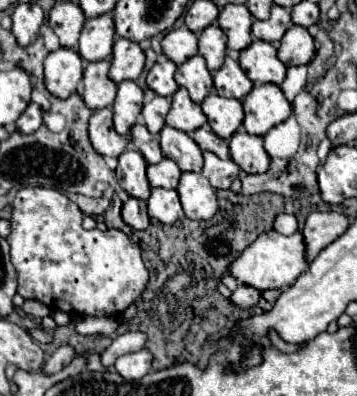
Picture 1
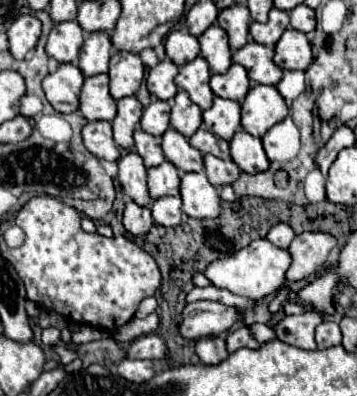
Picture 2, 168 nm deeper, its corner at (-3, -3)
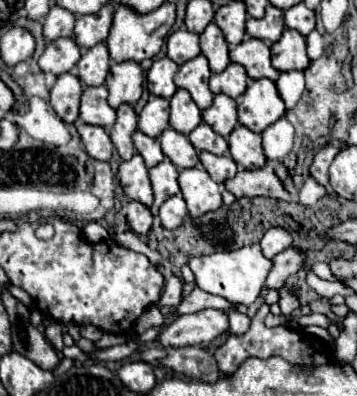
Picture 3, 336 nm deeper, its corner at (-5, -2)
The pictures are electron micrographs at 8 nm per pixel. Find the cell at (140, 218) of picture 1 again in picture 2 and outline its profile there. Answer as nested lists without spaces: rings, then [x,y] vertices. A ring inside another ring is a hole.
[[[134,201],[126,203],[124,227],[126,227],[128,233],[132,233],[132,235],[146,235],[152,225],[154,225],[154,221],[152,221],[152,215],[150,215],[148,207],[140,207]]]

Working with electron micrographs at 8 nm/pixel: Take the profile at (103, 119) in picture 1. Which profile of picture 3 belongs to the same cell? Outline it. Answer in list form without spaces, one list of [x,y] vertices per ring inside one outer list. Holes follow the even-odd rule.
[[[80,122],[78,132],[80,132],[80,138],[82,138],[86,152],[92,158],[96,158],[96,160],[110,160],[112,158],[114,146],[112,146],[108,132],[102,126],[92,126],[92,124]]]

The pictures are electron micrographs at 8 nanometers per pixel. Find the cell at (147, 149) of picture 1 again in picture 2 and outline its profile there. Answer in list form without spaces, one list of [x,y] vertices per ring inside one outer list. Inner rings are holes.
[[[142,129],[134,131],[134,145],[136,145],[136,153],[144,159],[146,169],[156,167],[166,159],[164,153],[162,153],[162,147],[160,147],[160,139],[148,135]]]

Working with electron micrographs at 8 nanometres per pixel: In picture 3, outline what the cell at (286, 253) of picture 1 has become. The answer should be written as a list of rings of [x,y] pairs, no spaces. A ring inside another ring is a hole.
[[[250,244],[234,252],[216,252],[210,256],[196,256],[188,262],[188,266],[192,268],[196,276],[196,286],[202,288],[204,292],[218,294],[234,304],[250,306],[260,296],[260,290],[272,268],[272,260],[264,258],[258,244]]]

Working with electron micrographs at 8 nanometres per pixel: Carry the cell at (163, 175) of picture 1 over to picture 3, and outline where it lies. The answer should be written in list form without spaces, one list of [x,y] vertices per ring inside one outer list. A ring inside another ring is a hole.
[[[166,158],[164,162],[150,168],[150,182],[154,194],[154,202],[150,207],[152,214],[158,215],[160,204],[174,194],[180,194],[178,186],[178,168]]]

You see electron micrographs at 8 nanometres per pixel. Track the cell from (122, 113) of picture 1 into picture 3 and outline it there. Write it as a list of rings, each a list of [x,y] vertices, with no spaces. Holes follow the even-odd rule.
[[[122,104],[116,110],[118,118],[110,130],[110,138],[114,142],[114,148],[118,150],[118,154],[122,156],[122,160],[128,160],[134,156],[134,144],[132,144],[132,134],[136,132],[136,124],[138,124],[138,116],[134,112],[132,104]]]

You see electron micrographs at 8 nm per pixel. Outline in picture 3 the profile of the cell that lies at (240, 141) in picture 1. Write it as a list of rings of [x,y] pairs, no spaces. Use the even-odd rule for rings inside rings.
[[[246,126],[234,128],[228,138],[228,144],[230,144],[230,156],[242,168],[256,170],[266,164],[266,156],[262,150],[262,136],[254,134]]]

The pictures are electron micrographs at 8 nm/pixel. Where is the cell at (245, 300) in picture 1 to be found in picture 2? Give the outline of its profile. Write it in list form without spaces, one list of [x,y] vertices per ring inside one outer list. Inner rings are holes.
[[[196,301],[184,307],[180,321],[180,335],[198,341],[200,337],[216,337],[228,331],[240,313],[216,301]]]

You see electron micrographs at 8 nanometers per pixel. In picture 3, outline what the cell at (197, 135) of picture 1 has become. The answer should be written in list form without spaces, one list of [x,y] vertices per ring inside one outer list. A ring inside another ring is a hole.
[[[200,124],[198,128],[194,128],[192,132],[190,132],[190,142],[194,144],[194,148],[198,150],[198,152],[202,152],[202,150],[206,150],[206,152],[212,152],[212,154],[216,154],[216,156],[224,156],[226,152],[228,152],[228,142],[226,142],[226,138],[224,136],[220,136],[220,134],[216,134],[208,124]]]

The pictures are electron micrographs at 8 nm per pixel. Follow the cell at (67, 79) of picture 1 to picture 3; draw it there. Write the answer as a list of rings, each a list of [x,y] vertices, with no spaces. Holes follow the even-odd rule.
[[[72,72],[60,74],[56,84],[50,90],[50,104],[56,110],[56,114],[64,122],[76,122],[78,110],[80,110],[80,96],[82,96],[82,84],[80,78]]]

